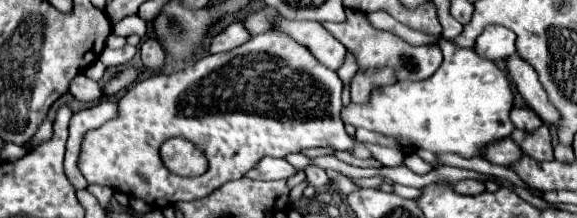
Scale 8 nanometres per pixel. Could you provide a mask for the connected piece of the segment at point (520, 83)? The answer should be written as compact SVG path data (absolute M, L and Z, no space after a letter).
M519 55L507 57L507 71L511 77L511 83L519 91L519 95L525 99L525 103L551 127L557 123L557 111L549 103L545 89L541 87L535 69Z

